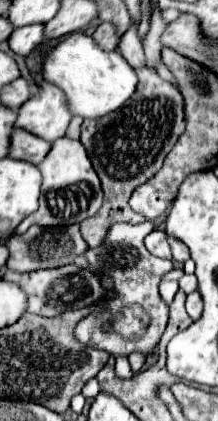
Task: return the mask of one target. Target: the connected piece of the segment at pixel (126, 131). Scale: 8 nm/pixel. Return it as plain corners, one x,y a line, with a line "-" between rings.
146,66
136,70
138,86
136,92
126,100
126,104
108,116
98,120
84,120
82,122
82,144
92,160
92,166
102,182
104,202
96,216
86,218
80,224
82,238
90,248
102,244
110,224
114,222
130,222
138,224
146,218
136,214
130,206
130,192
150,180
160,168
166,154
174,148
178,138
184,132
186,118
184,118
184,98
182,94
166,80
162,80
156,72
150,72

